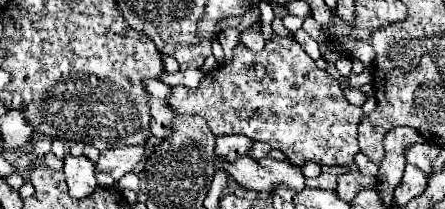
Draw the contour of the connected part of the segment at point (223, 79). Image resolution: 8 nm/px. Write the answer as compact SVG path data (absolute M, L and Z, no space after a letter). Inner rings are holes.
M274 36L258 54L238 44L230 64L208 72L196 90L174 86L168 104L178 114L204 116L214 136L242 134L266 142L282 150L296 166L308 160L322 166L352 166L354 156L360 152L356 132L364 116L362 108L350 104L336 78L318 70L314 60L292 38ZM256 64L266 68L262 80L254 74Z

